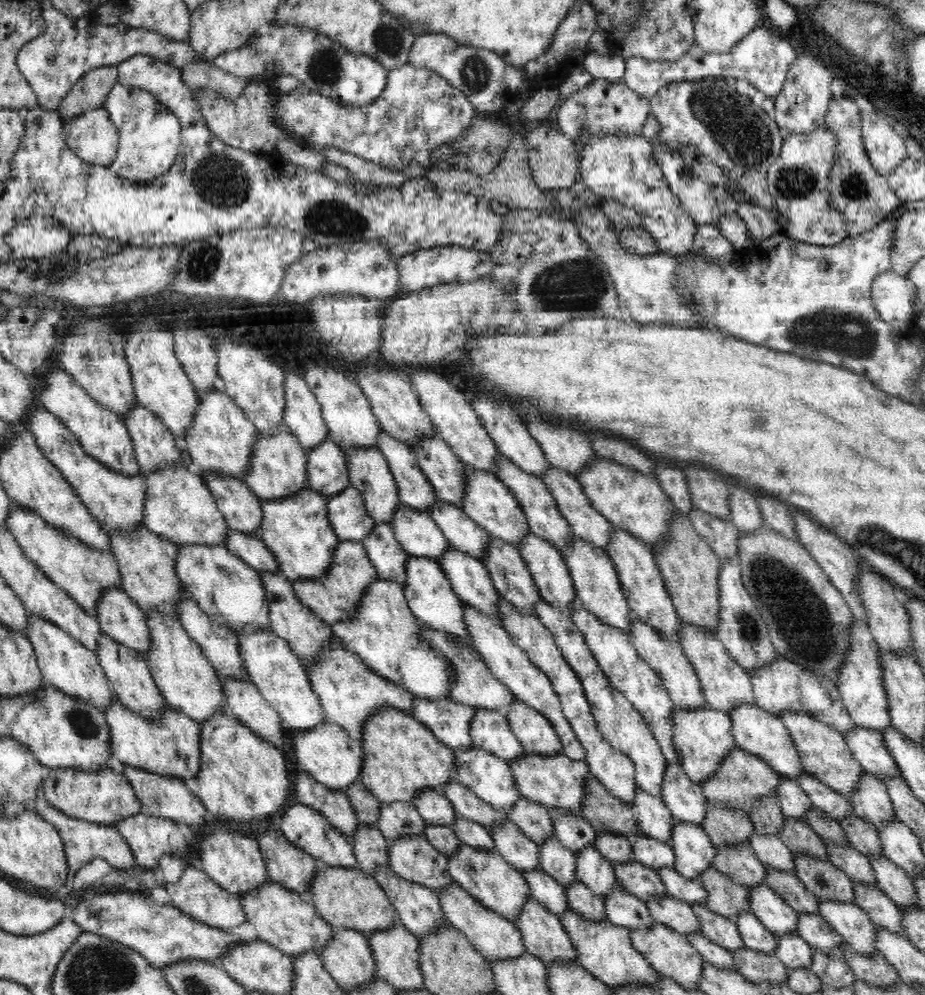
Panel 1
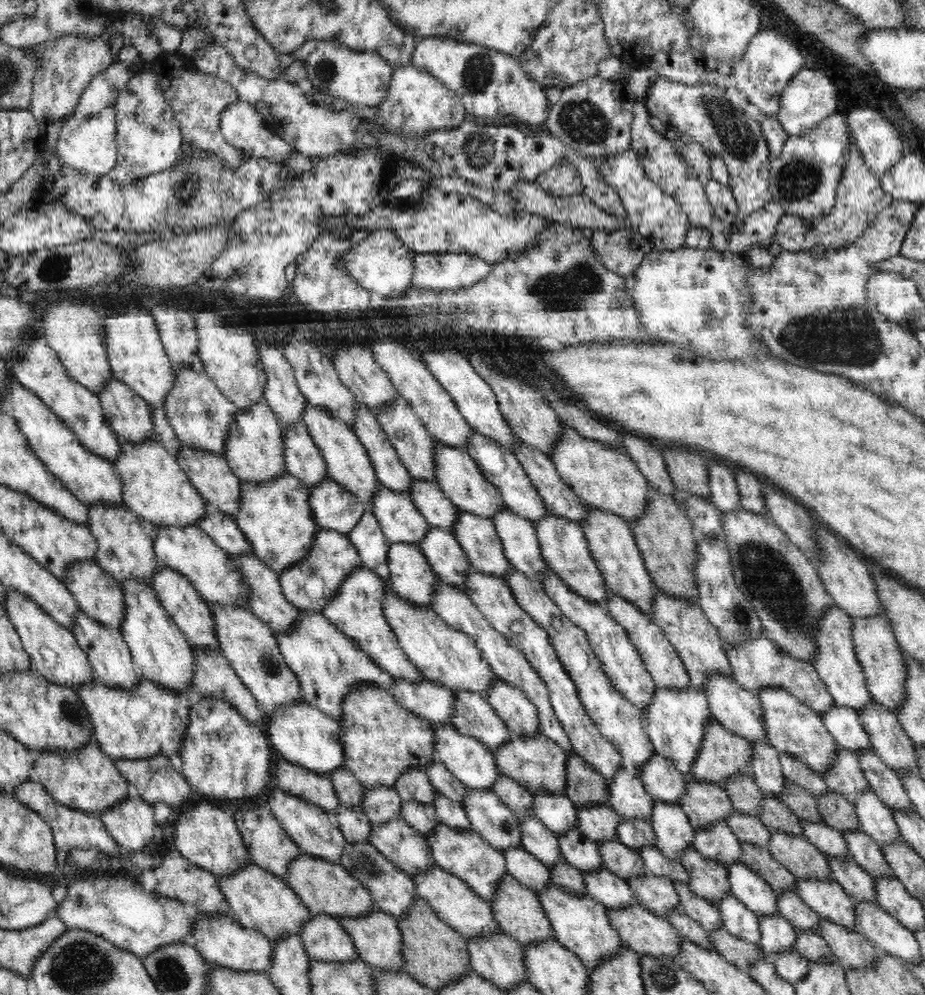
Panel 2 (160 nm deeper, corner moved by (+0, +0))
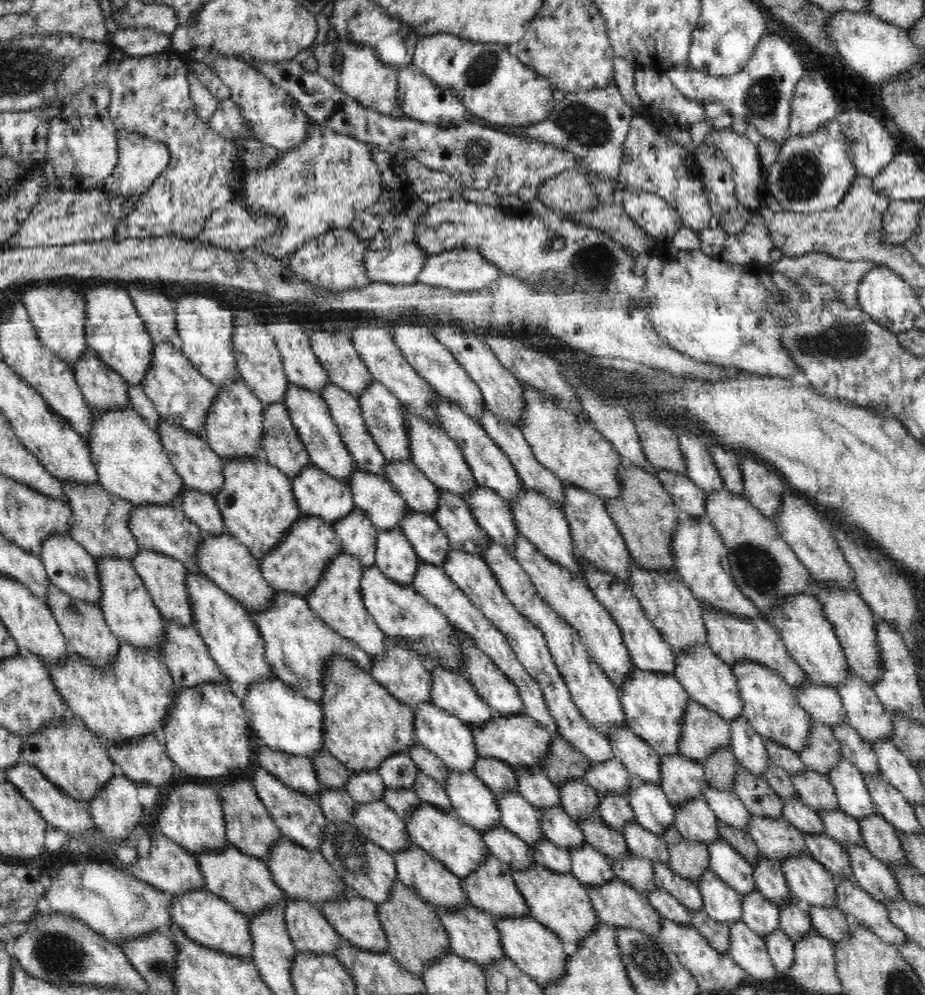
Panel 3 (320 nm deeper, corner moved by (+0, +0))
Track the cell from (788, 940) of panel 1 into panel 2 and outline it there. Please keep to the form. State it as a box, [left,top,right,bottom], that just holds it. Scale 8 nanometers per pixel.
[759,913,796,957]

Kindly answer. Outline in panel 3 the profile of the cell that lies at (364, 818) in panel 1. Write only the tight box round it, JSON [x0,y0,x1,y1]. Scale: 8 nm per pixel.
[311,750,351,789]

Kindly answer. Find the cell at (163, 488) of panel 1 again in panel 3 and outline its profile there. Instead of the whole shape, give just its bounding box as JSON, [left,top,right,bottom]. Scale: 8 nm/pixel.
[87,407,185,506]

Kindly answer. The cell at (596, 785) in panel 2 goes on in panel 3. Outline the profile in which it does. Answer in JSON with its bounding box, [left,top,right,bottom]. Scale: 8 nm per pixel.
[541,734,591,786]

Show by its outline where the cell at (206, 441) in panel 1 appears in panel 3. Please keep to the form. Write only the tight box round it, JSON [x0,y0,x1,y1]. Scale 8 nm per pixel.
[142,341,219,435]

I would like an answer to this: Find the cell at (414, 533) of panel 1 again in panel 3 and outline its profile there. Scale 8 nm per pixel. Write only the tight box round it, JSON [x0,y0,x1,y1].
[348,468,410,530]

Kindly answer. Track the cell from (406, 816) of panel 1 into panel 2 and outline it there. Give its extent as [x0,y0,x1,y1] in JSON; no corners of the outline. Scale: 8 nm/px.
[361,786,402,825]

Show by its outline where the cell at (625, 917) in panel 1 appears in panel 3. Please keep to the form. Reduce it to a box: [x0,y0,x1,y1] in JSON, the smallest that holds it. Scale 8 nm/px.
[569,844,615,887]

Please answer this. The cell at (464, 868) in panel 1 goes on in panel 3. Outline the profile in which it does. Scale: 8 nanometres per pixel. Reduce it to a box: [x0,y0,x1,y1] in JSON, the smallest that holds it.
[403,800,490,877]

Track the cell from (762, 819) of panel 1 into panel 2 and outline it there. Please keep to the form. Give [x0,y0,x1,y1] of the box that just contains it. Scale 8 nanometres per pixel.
[723,772,763,817]

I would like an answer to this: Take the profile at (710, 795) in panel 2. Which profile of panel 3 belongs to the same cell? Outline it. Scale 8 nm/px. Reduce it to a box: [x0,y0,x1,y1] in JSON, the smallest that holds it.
[660,754,710,808]

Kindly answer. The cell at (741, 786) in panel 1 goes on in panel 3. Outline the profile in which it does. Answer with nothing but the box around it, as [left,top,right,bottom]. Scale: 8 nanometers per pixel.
[680,699,730,766]

